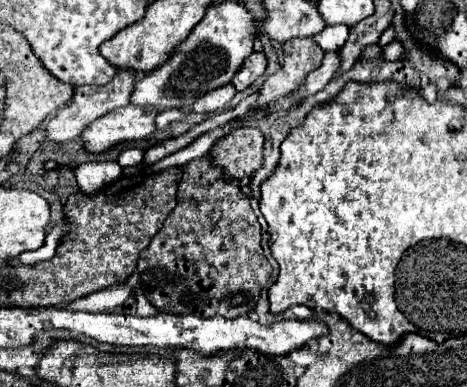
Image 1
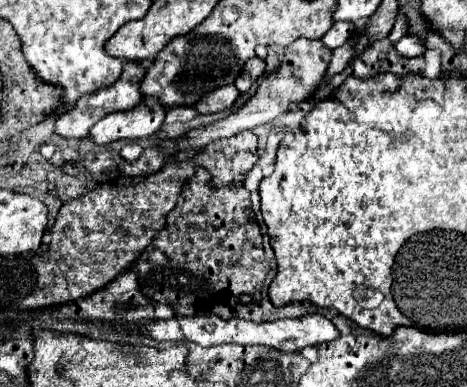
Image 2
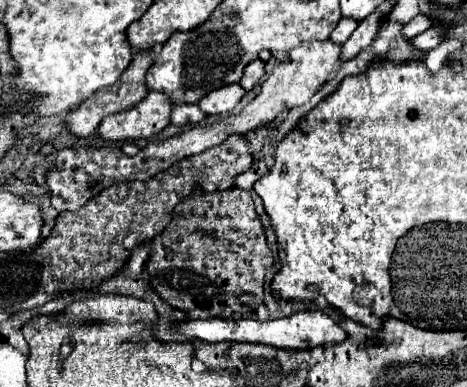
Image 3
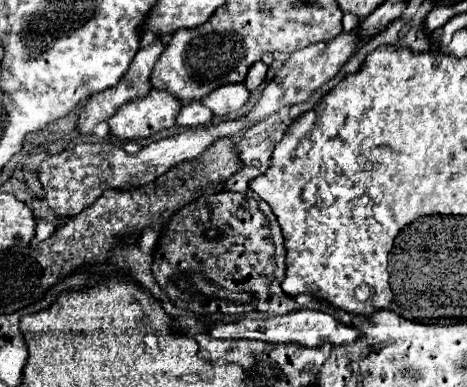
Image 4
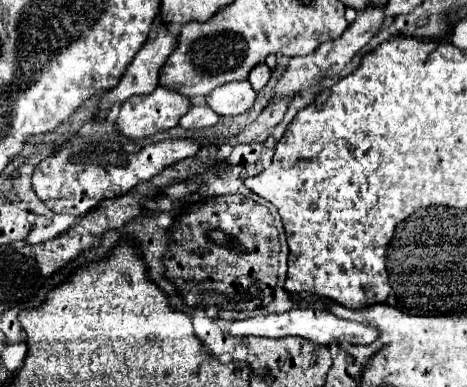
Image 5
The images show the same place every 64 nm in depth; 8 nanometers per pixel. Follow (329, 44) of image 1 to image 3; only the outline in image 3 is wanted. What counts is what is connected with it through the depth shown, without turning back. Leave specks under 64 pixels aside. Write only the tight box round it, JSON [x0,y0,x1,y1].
[330,18,358,44]

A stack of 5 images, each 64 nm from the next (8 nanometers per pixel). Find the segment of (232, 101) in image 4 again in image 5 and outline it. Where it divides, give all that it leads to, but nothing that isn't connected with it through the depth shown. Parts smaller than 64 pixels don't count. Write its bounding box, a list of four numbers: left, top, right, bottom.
[206,80,256,116]

